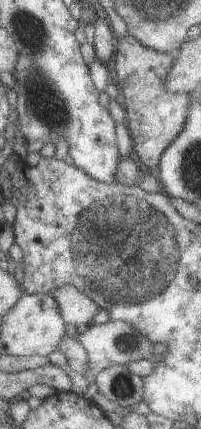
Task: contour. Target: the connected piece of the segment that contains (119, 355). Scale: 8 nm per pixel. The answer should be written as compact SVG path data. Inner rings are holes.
M108 320L103 324L92 324L82 330L79 340L86 347L88 354L87 372L84 377L93 382L100 370L114 364L126 364L139 359L148 359L153 354L153 343L136 330L132 324L122 320Z

